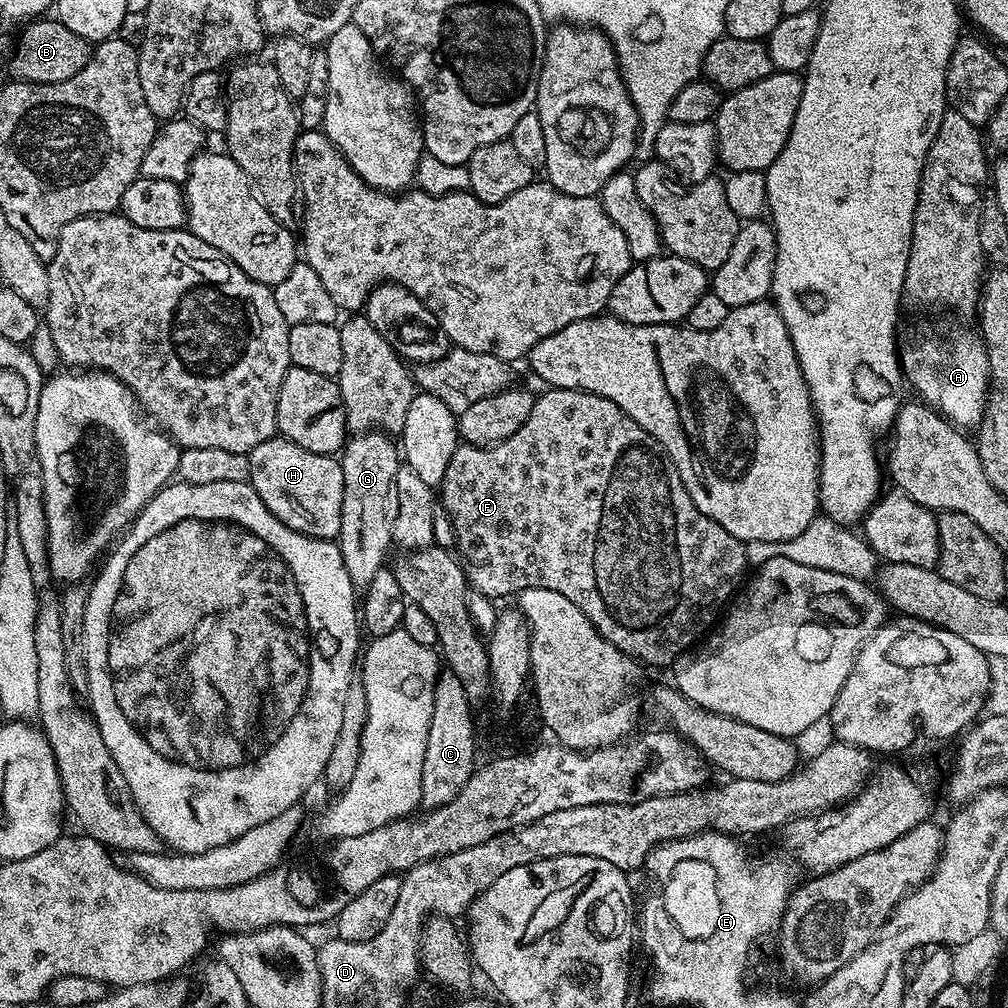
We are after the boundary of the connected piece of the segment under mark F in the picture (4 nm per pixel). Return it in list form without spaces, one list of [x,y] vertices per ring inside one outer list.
[[[549,387],[544,391],[548,392],[536,396],[534,410],[530,410],[530,418],[526,418],[526,422],[522,422],[522,426],[518,426],[518,430],[510,434],[510,438],[489,448],[458,443],[449,465],[446,466],[445,477],[438,487],[438,504],[453,524],[456,535],[454,548],[460,563],[464,566],[464,575],[468,578],[471,591],[486,597],[498,598],[515,597],[527,588],[558,590],[558,594],[570,598],[570,602],[574,602],[574,606],[582,610],[582,614],[596,627],[598,634],[606,638],[606,642],[610,642],[641,665],[653,664],[656,668],[667,669],[675,664],[682,653],[695,645],[692,643],[696,639],[699,641],[717,623],[722,609],[741,587],[745,579],[744,568],[749,567],[745,541],[734,538],[734,534],[722,530],[718,522],[706,518],[706,514],[702,514],[698,506],[694,506],[690,494],[686,494],[680,476],[673,475],[672,484],[664,477],[664,472],[660,469],[666,464],[664,449],[649,432],[638,426],[638,422],[634,422],[634,418],[630,418],[621,408],[614,406],[610,398],[579,392],[577,388]]]

